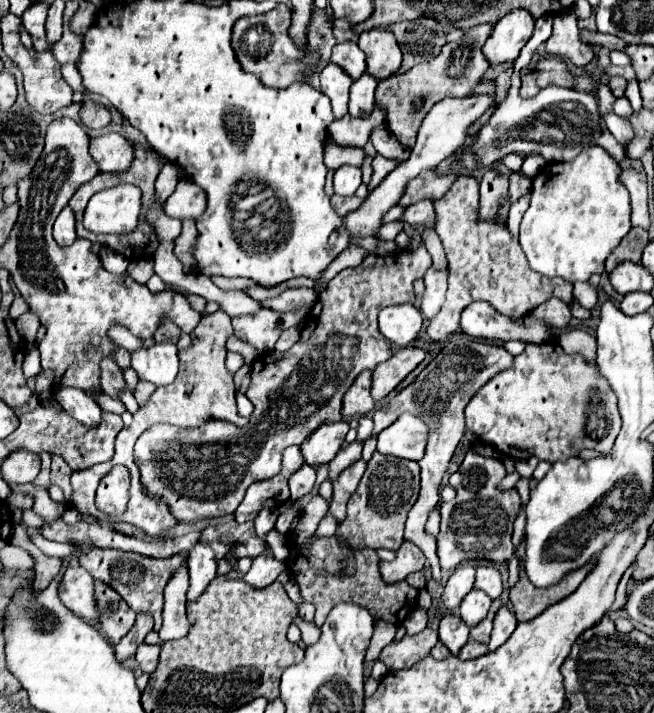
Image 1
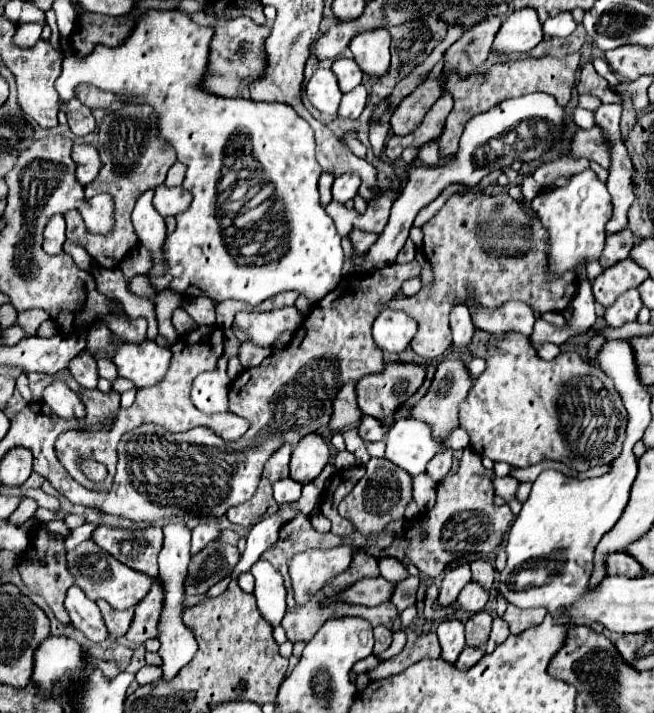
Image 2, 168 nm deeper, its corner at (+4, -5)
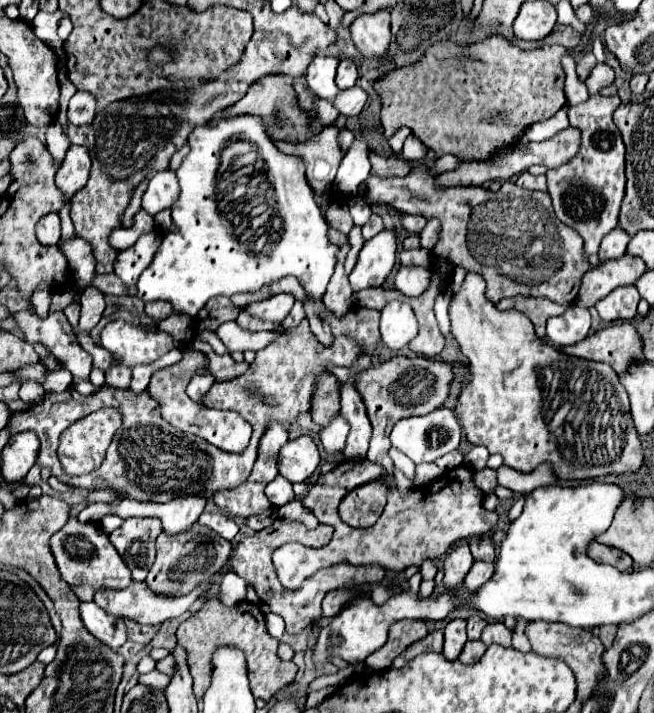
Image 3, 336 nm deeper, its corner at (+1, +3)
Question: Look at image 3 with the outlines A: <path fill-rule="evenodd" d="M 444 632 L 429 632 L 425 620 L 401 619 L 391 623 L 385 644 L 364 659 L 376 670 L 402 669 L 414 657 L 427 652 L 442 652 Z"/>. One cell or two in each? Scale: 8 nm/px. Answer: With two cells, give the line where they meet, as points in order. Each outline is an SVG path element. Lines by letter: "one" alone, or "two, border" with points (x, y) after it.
A: two, border (429, 633), (411, 642), (390, 663), (390, 667)

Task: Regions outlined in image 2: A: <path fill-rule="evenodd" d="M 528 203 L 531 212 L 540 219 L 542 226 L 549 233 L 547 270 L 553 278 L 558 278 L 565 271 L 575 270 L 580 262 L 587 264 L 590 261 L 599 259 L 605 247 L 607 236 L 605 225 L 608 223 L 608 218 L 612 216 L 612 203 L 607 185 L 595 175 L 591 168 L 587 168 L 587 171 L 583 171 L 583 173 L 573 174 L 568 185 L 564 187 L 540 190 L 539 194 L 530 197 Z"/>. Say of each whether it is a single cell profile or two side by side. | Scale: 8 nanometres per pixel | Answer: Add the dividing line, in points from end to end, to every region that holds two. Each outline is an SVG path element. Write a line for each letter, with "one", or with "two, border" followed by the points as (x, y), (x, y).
A: one

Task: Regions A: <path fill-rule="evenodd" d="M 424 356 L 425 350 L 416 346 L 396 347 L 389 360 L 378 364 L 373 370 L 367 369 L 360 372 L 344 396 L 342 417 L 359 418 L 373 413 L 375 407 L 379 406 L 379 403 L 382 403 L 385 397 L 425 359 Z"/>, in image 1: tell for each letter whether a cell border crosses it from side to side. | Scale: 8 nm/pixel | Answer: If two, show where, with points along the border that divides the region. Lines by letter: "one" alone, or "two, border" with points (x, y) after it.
A: two, border (372, 370), (370, 394), (378, 403)

